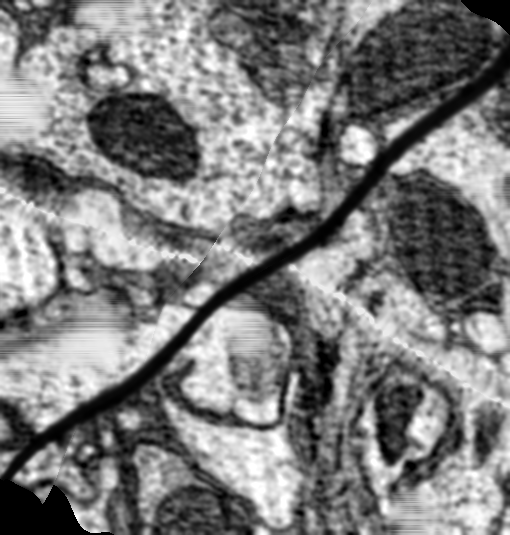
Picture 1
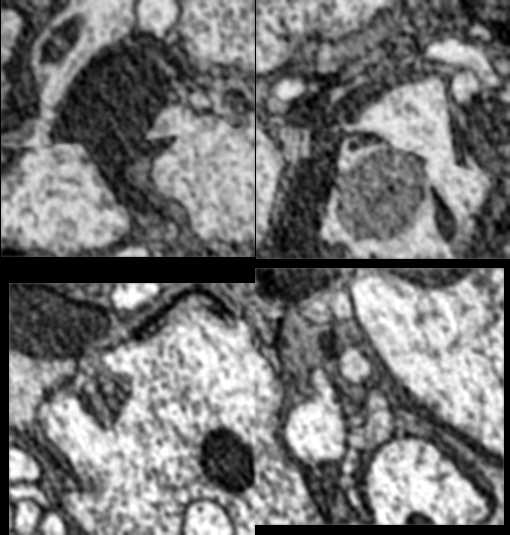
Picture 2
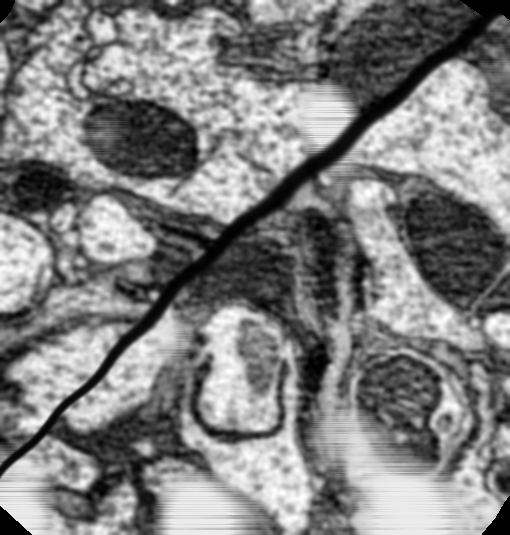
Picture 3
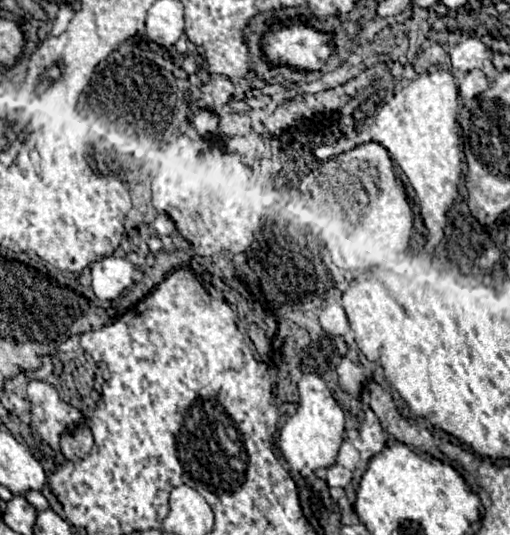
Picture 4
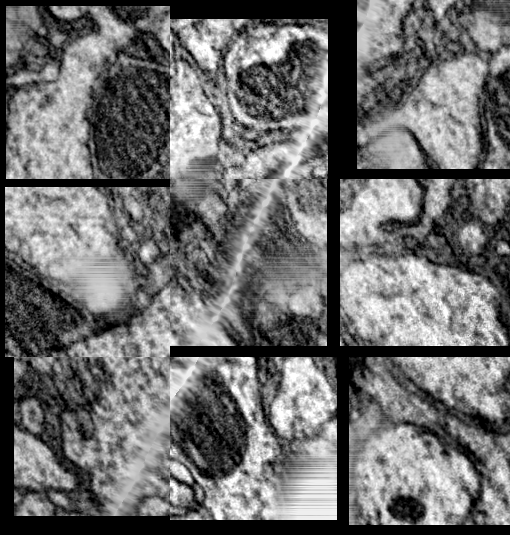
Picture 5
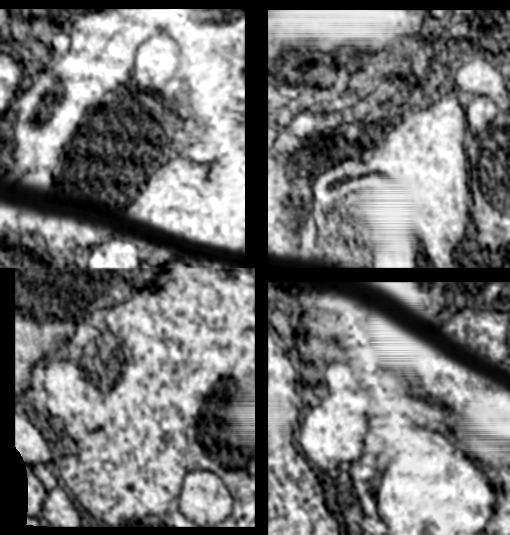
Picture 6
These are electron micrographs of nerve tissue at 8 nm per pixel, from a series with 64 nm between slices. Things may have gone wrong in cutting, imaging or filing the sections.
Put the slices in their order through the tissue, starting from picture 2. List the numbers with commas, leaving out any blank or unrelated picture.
2, 6, 4, 1, 5, 3

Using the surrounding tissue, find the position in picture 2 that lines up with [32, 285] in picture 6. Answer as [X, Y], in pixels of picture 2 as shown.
[28, 326]

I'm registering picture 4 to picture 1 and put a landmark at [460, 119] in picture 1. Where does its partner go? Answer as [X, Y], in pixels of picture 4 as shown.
[31, 169]

